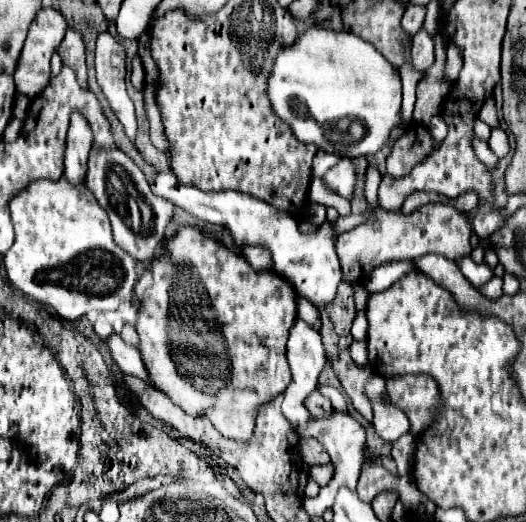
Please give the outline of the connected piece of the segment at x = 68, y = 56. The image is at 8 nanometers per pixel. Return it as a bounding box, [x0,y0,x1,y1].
[58,28,88,88]

